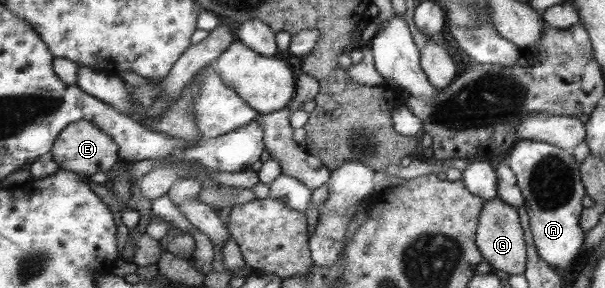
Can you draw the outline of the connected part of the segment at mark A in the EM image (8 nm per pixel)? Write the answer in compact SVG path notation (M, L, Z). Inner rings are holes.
M518 140L506 159L524 200L537 253L553 268L568 268L582 244L580 212L585 186L578 176L581 163L561 147L529 140Z

